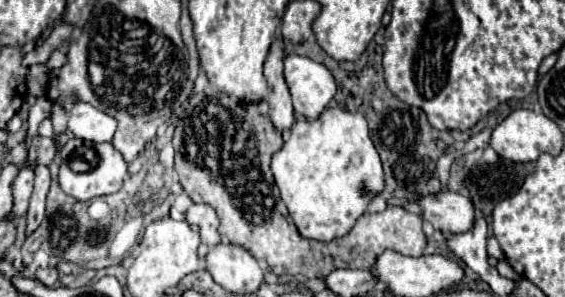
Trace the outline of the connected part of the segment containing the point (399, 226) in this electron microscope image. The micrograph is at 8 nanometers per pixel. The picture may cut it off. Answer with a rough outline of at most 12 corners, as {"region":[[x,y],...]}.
{"region":[[220,94],[178,122],[180,184],[274,274],[422,256],[422,218],[360,216],[300,236],[270,172],[266,102]]}

